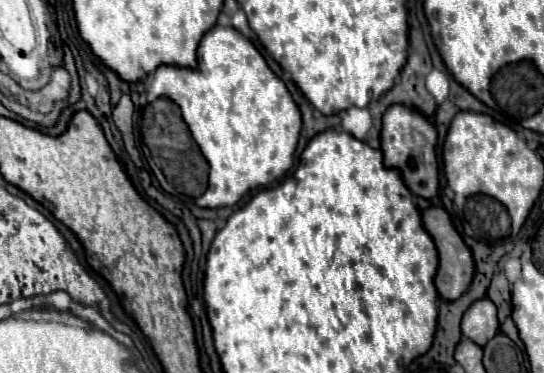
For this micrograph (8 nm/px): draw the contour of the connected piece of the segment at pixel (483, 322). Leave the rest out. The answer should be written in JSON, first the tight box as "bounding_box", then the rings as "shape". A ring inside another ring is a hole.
{"bounding_box":[462,297,498,347],"shape":[[[484,297],[478,299],[470,305],[470,309],[464,313],[462,319],[462,335],[476,341],[480,347],[484,347],[490,339],[490,327],[492,327],[492,337],[498,333],[498,315],[496,315],[496,305]],[[490,315],[492,315],[492,325],[490,325]]]}

